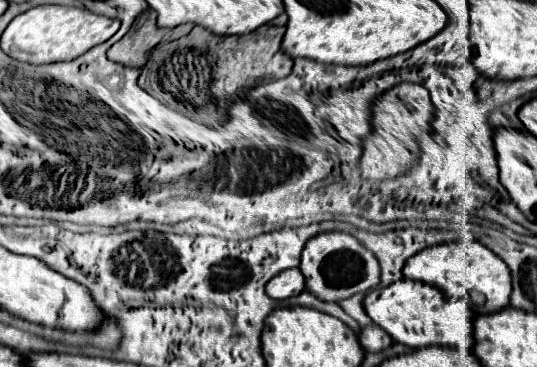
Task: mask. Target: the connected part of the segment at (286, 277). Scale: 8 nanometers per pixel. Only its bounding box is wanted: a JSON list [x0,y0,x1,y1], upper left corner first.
[266,268,306,300]

